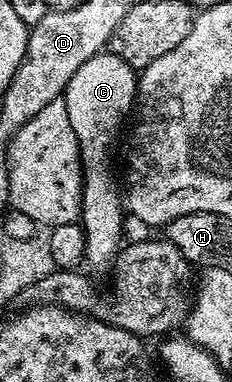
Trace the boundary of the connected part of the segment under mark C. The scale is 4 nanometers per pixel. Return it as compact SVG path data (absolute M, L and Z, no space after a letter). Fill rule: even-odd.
M111 52L95 54L90 60L86 60L70 76L70 84L62 95L66 104L67 115L70 116L71 127L77 136L77 144L80 149L81 168L84 171L84 192L81 196L82 225L86 236L85 259L96 266L111 267L116 261L117 254L122 249L124 235L124 222L126 210L122 205L122 194L116 191L116 178L111 174L112 170L112 145L120 134L120 125L124 117L133 113L136 105L136 88L138 85L137 71L133 70L126 60L122 60Z

